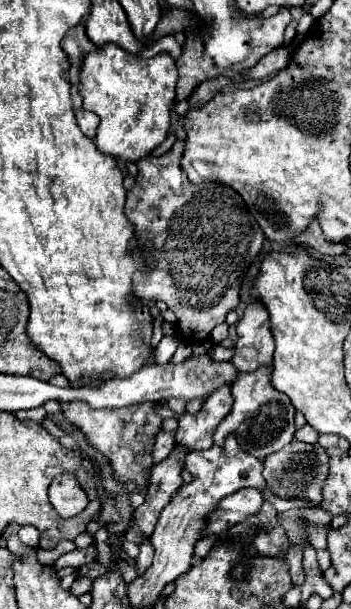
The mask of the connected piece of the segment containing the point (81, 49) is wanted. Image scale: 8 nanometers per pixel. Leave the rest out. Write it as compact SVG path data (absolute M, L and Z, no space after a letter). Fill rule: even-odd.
M79 22L77 28L73 26L73 28L65 34L65 38L63 38L63 42L61 42L61 48L63 48L63 52L73 52L75 56L71 56L71 58L73 58L71 66L75 66L75 64L79 66L79 64L81 64L81 58L83 58L89 50L95 50L97 46L93 46L93 44L89 42L89 38L87 38L87 34L85 34L85 24Z

